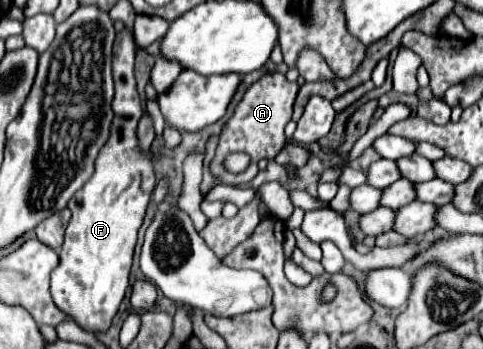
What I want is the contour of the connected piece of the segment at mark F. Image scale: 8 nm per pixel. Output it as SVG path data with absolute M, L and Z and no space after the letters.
M124 29L114 41L112 75L116 95L112 101L112 127L110 137L96 159L96 171L80 191L68 201L72 219L66 227L64 245L60 249L60 265L52 273L54 303L68 313L78 325L88 331L100 333L110 327L126 289L130 285L132 255L138 239L138 229L156 187L156 171L152 167L150 151L140 147L136 129L142 117L142 99L134 79L136 45L132 35Z

